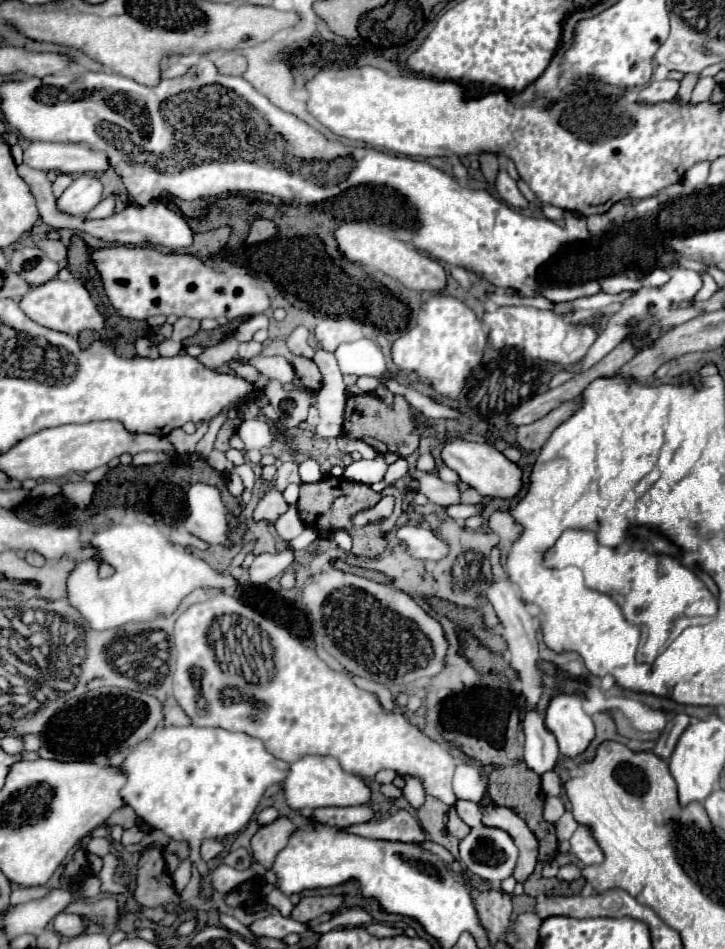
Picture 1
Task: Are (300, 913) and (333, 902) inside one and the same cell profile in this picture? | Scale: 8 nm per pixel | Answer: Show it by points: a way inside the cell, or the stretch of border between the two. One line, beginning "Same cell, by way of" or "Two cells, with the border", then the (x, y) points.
Same cell, by way of (317, 911)

